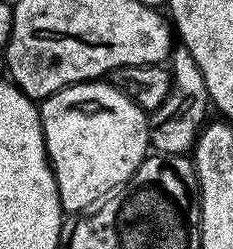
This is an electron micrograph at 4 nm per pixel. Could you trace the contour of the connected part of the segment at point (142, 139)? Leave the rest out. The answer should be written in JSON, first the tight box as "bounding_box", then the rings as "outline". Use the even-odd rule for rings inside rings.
{"bounding_box":[39,80,149,214],"outline":[[[106,80],[83,81],[42,98],[39,118],[64,214],[82,214],[114,194],[149,155],[148,114]]]}

